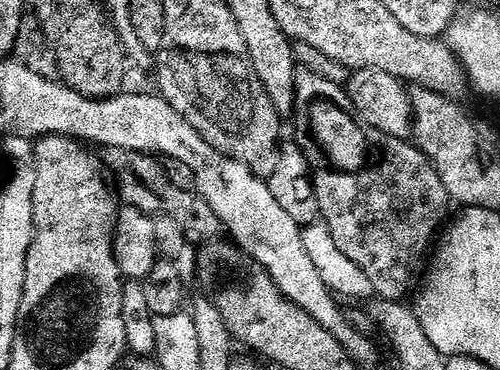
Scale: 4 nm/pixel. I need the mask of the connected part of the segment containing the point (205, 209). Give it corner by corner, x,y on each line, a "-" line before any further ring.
112,146
105,147
101,151
100,157
103,167
108,171
113,185
116,187
117,197
125,205
142,210
151,216
164,214
172,216
172,220
176,220
176,224
186,228
186,239
191,244
213,242
223,233
222,222
216,216
216,212
212,212
208,200
201,198
193,189
185,190
184,187
177,186
166,175
165,168
161,166
163,163
157,157
142,154
138,150
125,150

